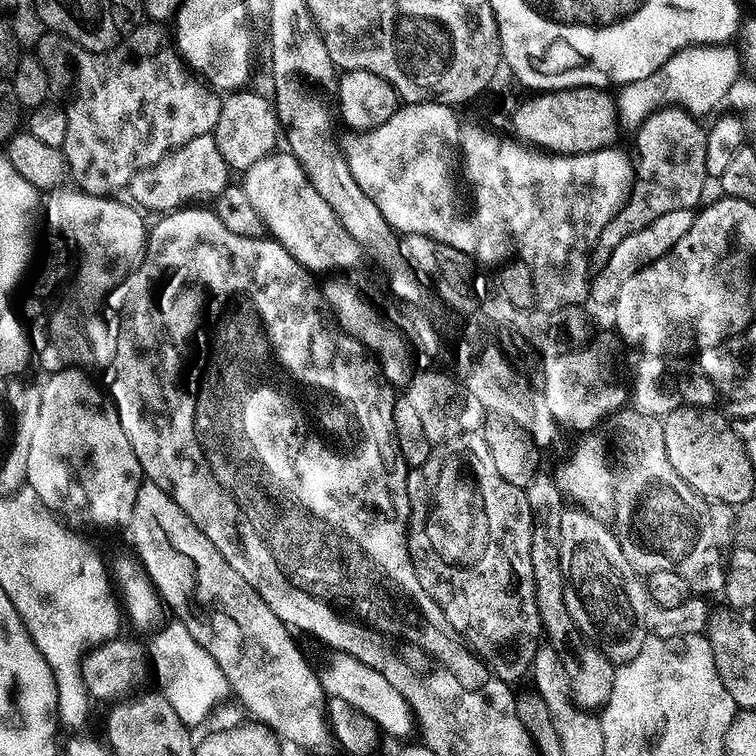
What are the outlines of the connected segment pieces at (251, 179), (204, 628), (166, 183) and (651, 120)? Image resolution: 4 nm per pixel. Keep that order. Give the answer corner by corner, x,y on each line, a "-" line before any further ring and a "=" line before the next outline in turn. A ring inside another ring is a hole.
278,150
271,156
259,160
254,166
250,166
248,171
243,173
242,185
247,197
250,198
252,207
258,212
259,218
271,237
309,272
316,274
319,268
330,268
336,274
342,268
352,268
359,262
362,255
360,244
354,238
350,238
346,230
342,230
342,222
338,222
334,210
326,206
326,201
319,196
318,190
310,186
302,166
293,158
291,152
=
144,480
138,490
138,498
134,498
134,514
130,514
130,522
126,526
126,533
132,539
131,551
134,553
135,559
139,560
140,565
144,567
144,573
147,574
152,582
156,595
162,601
168,603
168,608
173,612
175,619
179,623
186,626
186,630
190,630
190,634
198,642
198,646
202,646
206,650
206,654
210,654
210,658
214,658
214,662
218,662
218,670
222,670
222,674
226,674
226,682
233,697
240,699
240,704
249,712
253,721
265,724
272,732
275,732
281,741
289,740
292,744
297,744
300,748
316,748
320,744
320,739
326,736
326,695
320,685
320,678
317,671
311,668
306,661
300,657
298,649
292,645
293,633
287,624
283,624
274,612
266,606
266,602
262,602
261,598
250,585
228,565
226,560
222,558
222,554
218,554
216,547
212,545
210,540
206,538
196,526
194,522
190,522
190,518
180,506
178,502
174,502
174,498
170,498
170,494
166,494
166,490
162,490
162,486
158,486
154,482
=
215,135
194,138
175,154
141,173
130,185
131,199
145,213
167,214
177,208
187,208
201,203
203,196
220,196
230,185
230,169
222,150
218,150
=
667,107
650,113
635,130
634,137
636,158
634,157
632,188
624,205
610,218
610,222
606,222
606,230
602,230
598,242
592,247
590,264
596,270
610,262
614,246
618,246
622,238
634,234
634,230
650,226
650,222
654,222
654,218
662,218
662,214
687,208
695,209
705,199
704,187
710,183
706,170
708,134
705,125
686,109

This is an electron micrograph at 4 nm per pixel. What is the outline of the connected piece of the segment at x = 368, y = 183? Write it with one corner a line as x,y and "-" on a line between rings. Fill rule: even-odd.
436,101
426,104
402,104
397,107
396,112
392,114
382,126
372,129
371,132
361,132
351,135
353,137
347,143
344,142
342,147
344,149
344,155
348,160
351,173
354,178
357,179
358,186
373,199
375,206
378,210
382,211
383,217
386,218
387,224
390,225
392,229
401,235
406,233
426,234
427,237
432,237
436,241
442,242
444,245
450,245
452,249
463,252
468,256
475,253
478,236
476,233
470,232
472,228
471,221
469,220
469,217
467,220
463,210
460,209
456,170
458,174
460,166
460,147
462,144
462,127
460,128
460,122
455,112
457,111
451,105
439,104

